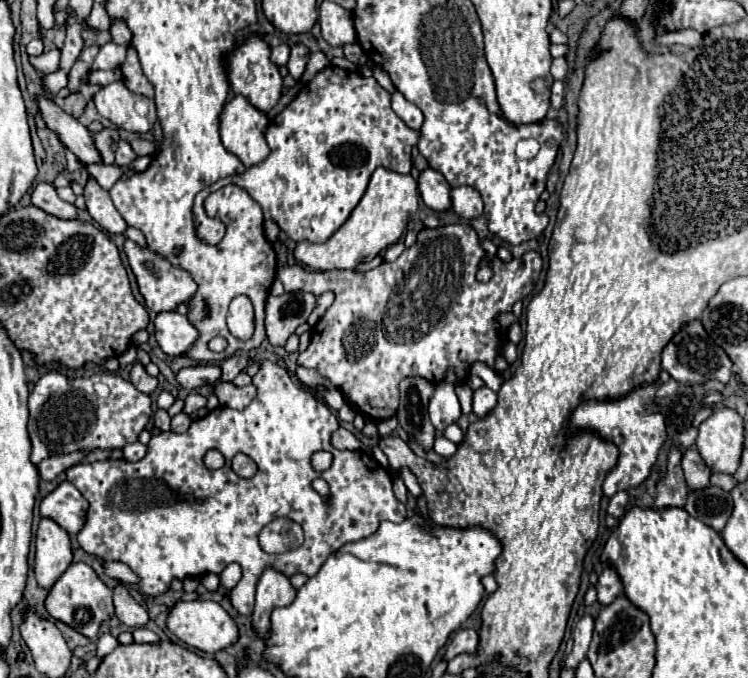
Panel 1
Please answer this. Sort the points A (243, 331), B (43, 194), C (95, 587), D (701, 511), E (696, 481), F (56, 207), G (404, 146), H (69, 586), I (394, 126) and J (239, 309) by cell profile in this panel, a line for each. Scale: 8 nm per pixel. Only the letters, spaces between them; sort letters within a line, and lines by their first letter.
A J
B F
C H
D
E
G I

